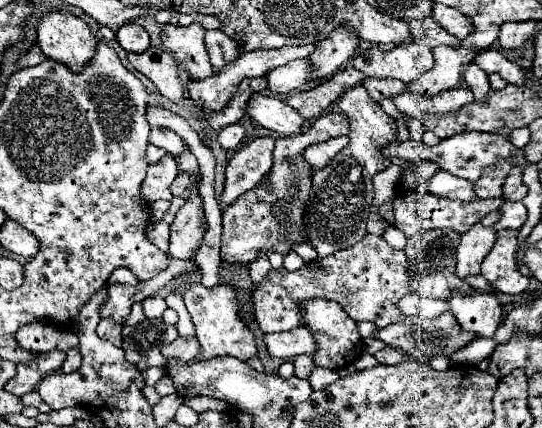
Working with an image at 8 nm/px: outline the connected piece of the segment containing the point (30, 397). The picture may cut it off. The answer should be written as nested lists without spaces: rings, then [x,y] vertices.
[[[33,390],[31,394],[25,394],[25,396],[21,398],[21,402],[23,402],[25,406],[35,406],[39,412],[51,412],[51,408],[39,398],[39,392],[37,392],[37,390]]]

